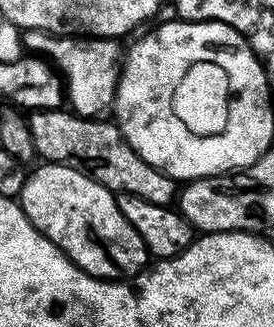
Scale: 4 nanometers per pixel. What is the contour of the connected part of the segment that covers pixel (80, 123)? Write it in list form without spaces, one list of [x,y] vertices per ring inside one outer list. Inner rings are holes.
[[[35,109],[29,115],[34,149],[39,159],[78,167],[113,192],[134,193],[152,204],[170,206],[178,197],[179,183],[165,170],[146,162],[128,144],[122,129],[113,121],[101,122],[101,117],[82,117],[69,109]]]

